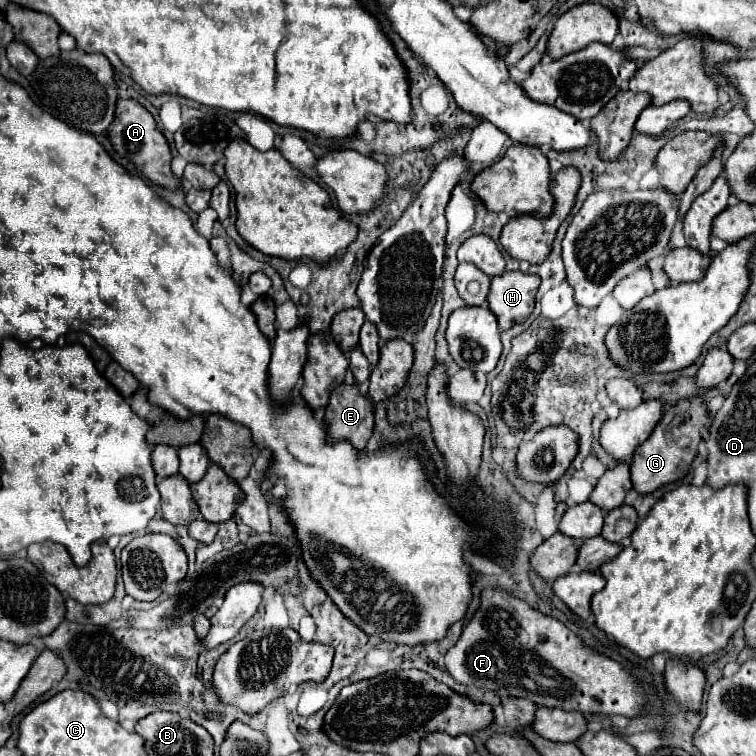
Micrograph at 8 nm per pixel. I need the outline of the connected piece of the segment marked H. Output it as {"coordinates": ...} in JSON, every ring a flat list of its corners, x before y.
{"coordinates":[[502,273,492,279,488,305,498,319,502,331,520,325,528,319,534,309,536,291,540,287,540,277,530,273]]}

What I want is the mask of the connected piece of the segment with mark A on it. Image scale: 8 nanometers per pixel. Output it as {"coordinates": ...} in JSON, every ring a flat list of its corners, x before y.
{"coordinates":[[118,99,114,121,108,127,108,137,112,141,114,151,118,155,130,159,136,165,136,169,144,177,148,177,154,185,176,189,182,183,170,169,172,153,170,153,170,147,166,143,166,137,158,131,154,117,138,101,134,101,134,99]]}

